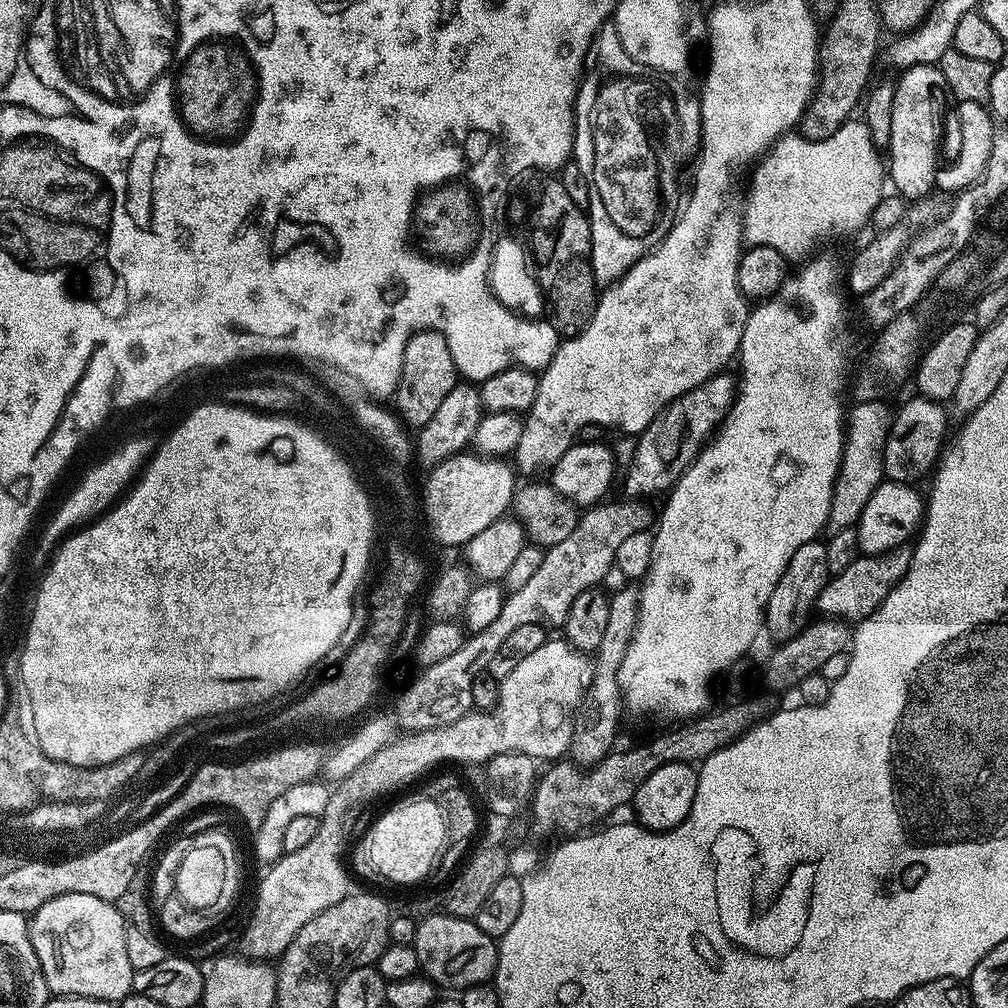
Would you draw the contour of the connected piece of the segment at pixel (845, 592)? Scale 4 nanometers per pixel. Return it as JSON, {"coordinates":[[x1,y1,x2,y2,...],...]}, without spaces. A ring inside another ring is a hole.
{"coordinates":[[898,547,888,552,876,555,859,555,846,570,835,573,829,579,825,588,820,591,818,608,825,617,837,618,845,622,859,622,865,620,870,614,877,612,890,590,898,586,900,579,912,561,912,548]]}

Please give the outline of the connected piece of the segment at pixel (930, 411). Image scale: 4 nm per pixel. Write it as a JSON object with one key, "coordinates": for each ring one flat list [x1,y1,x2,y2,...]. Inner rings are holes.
{"coordinates":[[915,398,908,400,892,417,892,428,888,431,884,447,884,475,889,481,915,485,924,475,937,467,945,447,944,431,948,428,949,413,943,403]]}

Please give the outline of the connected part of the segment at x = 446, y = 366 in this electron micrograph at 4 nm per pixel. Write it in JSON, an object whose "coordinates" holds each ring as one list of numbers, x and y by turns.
{"coordinates":[[431,330,413,332,406,342,402,358,400,381,394,397,395,415,409,429,424,428,426,422,430,422,430,418,434,418,434,413,438,411,438,406,446,399,446,394,450,394,450,390,454,390,456,383,458,383,458,373,454,366,454,360,450,358,450,350,446,346,444,335]]}

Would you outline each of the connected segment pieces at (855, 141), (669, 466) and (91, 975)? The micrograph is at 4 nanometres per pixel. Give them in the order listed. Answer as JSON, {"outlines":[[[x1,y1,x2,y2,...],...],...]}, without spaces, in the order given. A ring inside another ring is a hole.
{"outlines":[[[858,118,848,119,834,134,821,141,810,141,798,132,784,133,757,163,758,168,752,176,744,212,740,214,743,243,754,248,770,246,787,261,803,261,826,240,856,233,871,216,875,229,880,232,901,225,908,204,898,194,881,200,884,184,886,188,886,170,878,152,868,124]],[[728,375,711,376,706,382,694,386,694,390,676,396,652,419,650,426,639,433,637,440,640,441,632,452,632,465,624,480,625,497,652,498,648,496,667,493,675,486,682,473,696,461,700,449,709,443,710,437,727,419,732,403,736,401,738,380,735,375]],[[62,894,58,898,50,898,50,902,43,904,37,912,31,913,28,933,30,934,30,942,34,946,34,952,38,954,38,960,46,978,46,986,52,996,81,996,82,998,119,1002,132,991,133,970,130,966,130,957,126,955,126,925,113,901,94,898,94,894]]]}

